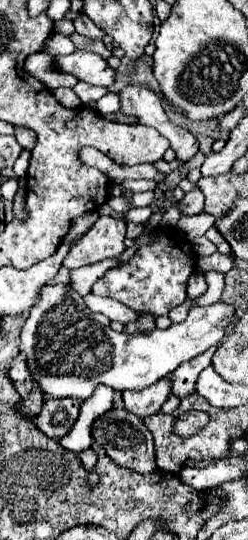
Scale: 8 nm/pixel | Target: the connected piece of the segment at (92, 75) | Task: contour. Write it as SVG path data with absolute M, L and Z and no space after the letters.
M75 51L67 57L55 57L55 69L61 73L71 73L81 81L91 85L111 85L113 83L113 69L107 65L105 59L89 51Z

